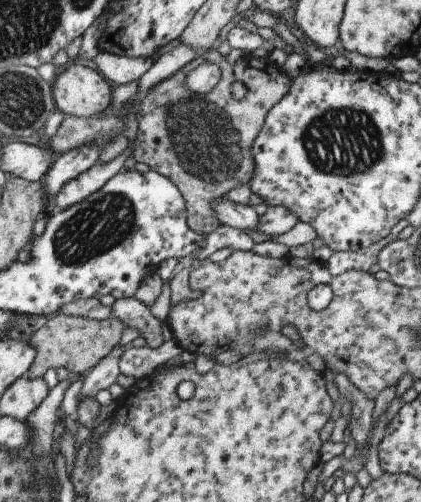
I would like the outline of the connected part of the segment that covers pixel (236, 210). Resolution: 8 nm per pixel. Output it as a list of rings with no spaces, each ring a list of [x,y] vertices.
[[[223,196],[215,202],[211,202],[211,210],[213,210],[215,218],[221,222],[221,226],[227,224],[227,226],[233,226],[237,230],[245,230],[247,234],[255,236],[259,216],[255,214],[255,210],[251,206],[235,204]]]

